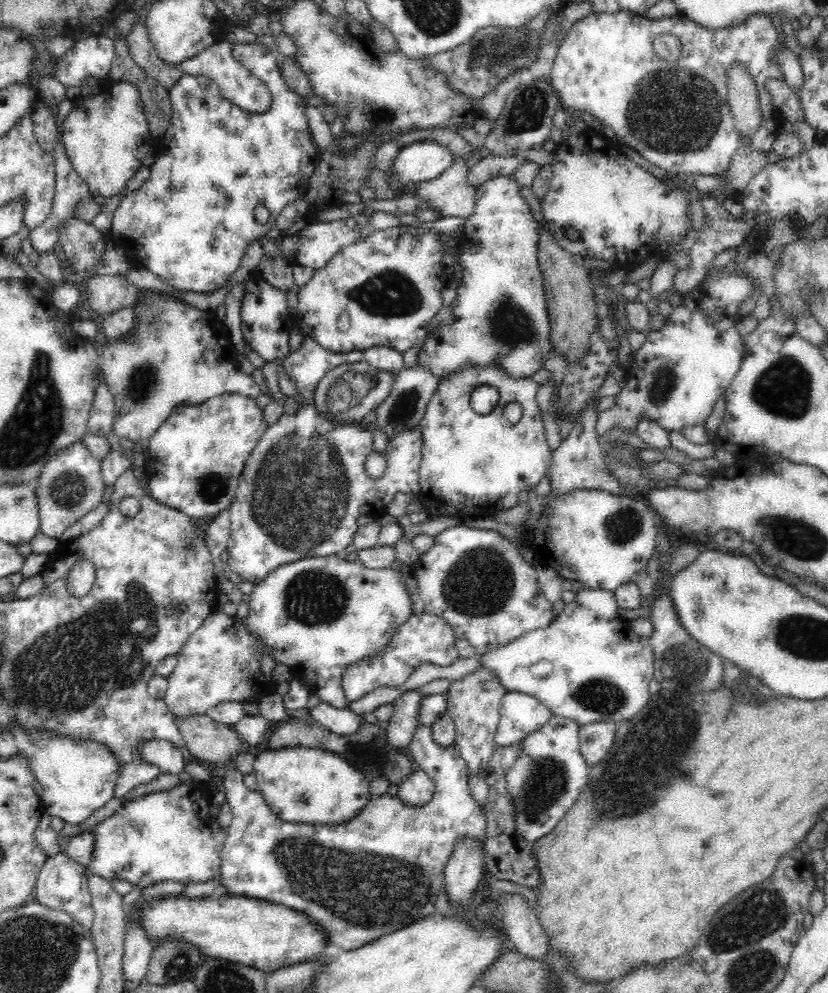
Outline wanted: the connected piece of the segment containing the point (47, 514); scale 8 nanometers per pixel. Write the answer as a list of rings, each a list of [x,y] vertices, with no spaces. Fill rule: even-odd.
[[[76,441],[52,456],[35,482],[34,495],[38,505],[39,531],[56,540],[71,524],[100,506],[105,489],[101,461],[92,456],[83,441]]]

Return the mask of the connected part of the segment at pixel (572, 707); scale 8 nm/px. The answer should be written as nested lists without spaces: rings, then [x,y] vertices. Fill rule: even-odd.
[[[580,590],[578,593],[575,593],[573,601],[564,605],[563,611],[550,625],[538,630],[533,630],[532,632],[524,633],[520,638],[515,638],[512,642],[508,642],[508,645],[482,655],[480,658],[480,668],[491,670],[493,676],[507,692],[518,692],[532,696],[536,698],[540,704],[546,706],[546,708],[550,710],[551,715],[568,718],[569,720],[578,723],[580,727],[588,726],[588,724],[596,724],[596,722],[608,722],[620,725],[624,724],[624,722],[628,723],[630,720],[636,720],[638,714],[644,714],[644,706],[646,706],[646,702],[652,698],[649,695],[649,685],[653,680],[654,651],[652,651],[652,648],[650,647],[649,637],[642,638],[641,636],[638,636],[638,634],[634,634],[630,622],[626,621],[625,618],[622,618],[620,614],[618,614],[618,610],[620,610],[620,607],[616,604],[616,597],[612,592],[609,592],[609,590]],[[542,660],[550,662],[550,664],[552,664],[552,669],[546,676],[540,676],[540,678],[538,678],[538,676],[534,676],[534,674],[530,672],[530,668],[536,666],[536,664],[540,664]]]

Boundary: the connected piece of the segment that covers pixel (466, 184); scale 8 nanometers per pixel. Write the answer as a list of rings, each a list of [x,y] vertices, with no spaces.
[[[456,157],[454,162],[452,162],[452,166],[448,166],[448,169],[444,170],[442,175],[439,175],[433,181],[419,183],[418,188],[414,190],[414,194],[410,196],[424,200],[429,205],[429,208],[438,213],[442,219],[446,217],[458,217],[466,220],[473,214],[477,191],[477,187],[467,179],[468,170],[469,168],[466,167],[466,159]]]

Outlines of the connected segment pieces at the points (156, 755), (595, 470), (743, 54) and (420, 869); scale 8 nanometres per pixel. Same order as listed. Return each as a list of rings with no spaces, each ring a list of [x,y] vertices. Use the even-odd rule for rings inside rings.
[[[153,740],[141,744],[141,757],[146,762],[156,765],[160,772],[178,774],[184,766],[182,750],[172,741]]]
[[[584,409],[577,417],[577,423],[571,433],[559,444],[551,455],[551,464],[548,472],[550,495],[561,497],[573,490],[601,490],[612,494],[622,495],[617,478],[611,474],[604,460],[604,450],[598,443],[596,435],[596,409]]]
[[[624,10],[612,14],[591,12],[586,18],[575,22],[558,44],[547,81],[558,95],[560,108],[571,113],[588,113],[597,118],[601,124],[598,133],[601,134],[604,127],[612,129],[616,139],[640,153],[651,165],[666,171],[669,179],[680,172],[694,177],[716,177],[728,171],[733,154],[742,145],[746,145],[750,151],[766,154],[779,135],[779,129],[785,119],[772,105],[770,94],[764,89],[764,83],[768,78],[782,78],[778,67],[768,61],[772,58],[772,50],[778,48],[782,42],[783,39],[777,33],[776,21],[763,12],[750,14],[744,22],[736,26],[724,26],[716,30],[708,30],[680,14],[652,20],[644,14]],[[663,34],[670,34],[680,41],[680,54],[676,60],[664,60],[656,54],[653,47],[654,39]],[[734,65],[744,65],[750,78],[754,79],[758,91],[760,124],[748,138],[741,138],[727,101],[727,74]]]
[[[422,725],[414,733],[407,749],[416,766],[423,769],[435,783],[434,798],[424,806],[410,807],[387,793],[373,796],[356,816],[332,826],[282,820],[272,812],[262,795],[244,786],[243,774],[234,767],[234,763],[226,765],[221,788],[226,792],[233,818],[226,829],[227,837],[220,853],[217,875],[220,892],[288,906],[307,914],[317,928],[322,929],[335,951],[360,948],[434,913],[434,904],[443,886],[445,866],[455,844],[464,839],[480,841],[480,859],[484,862],[486,817],[483,806],[472,799],[468,789],[467,764],[455,744],[440,747],[432,739],[431,728]]]

